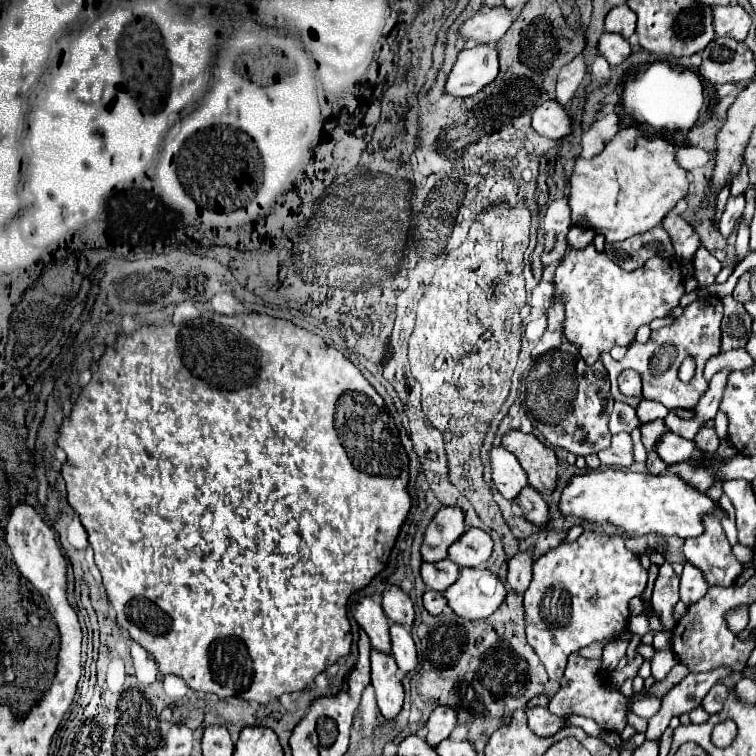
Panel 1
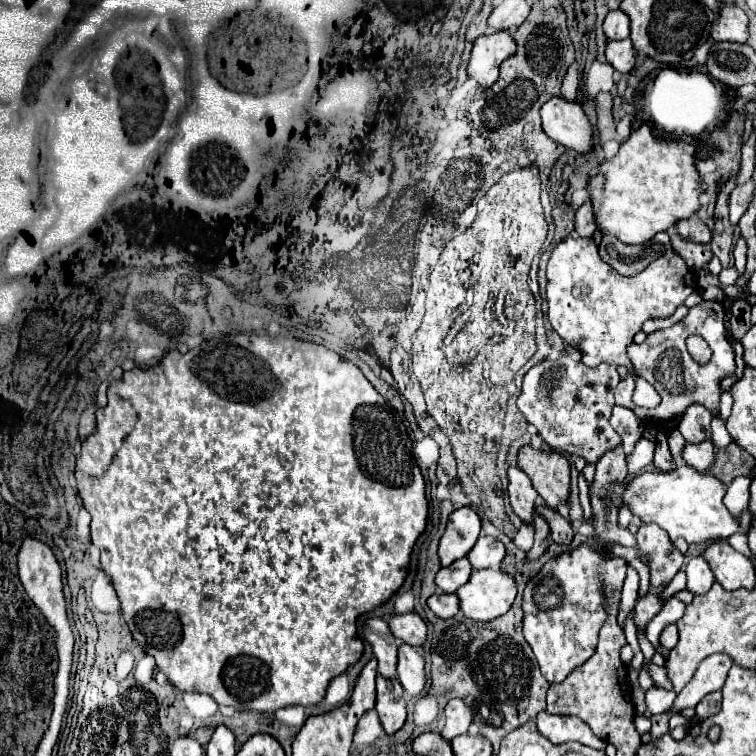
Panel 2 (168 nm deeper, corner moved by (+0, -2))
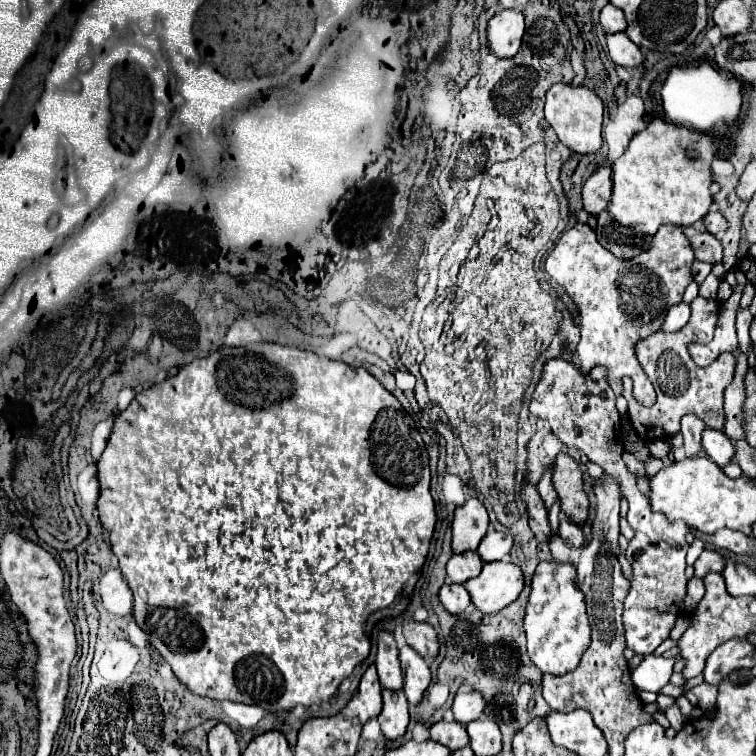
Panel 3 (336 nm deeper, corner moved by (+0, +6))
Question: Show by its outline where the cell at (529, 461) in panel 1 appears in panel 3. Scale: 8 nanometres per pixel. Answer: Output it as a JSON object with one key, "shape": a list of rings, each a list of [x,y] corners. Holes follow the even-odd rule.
{"shape":[[[565,453],[553,463],[553,485],[561,499],[561,511],[575,523],[583,525],[589,519],[589,497],[583,491],[583,471],[577,461]]]}

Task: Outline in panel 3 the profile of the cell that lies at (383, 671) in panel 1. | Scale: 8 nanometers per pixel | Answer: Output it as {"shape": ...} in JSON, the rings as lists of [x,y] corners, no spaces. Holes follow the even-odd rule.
{"shape":[[[383,691],[383,711],[377,717],[381,731],[387,739],[395,741],[405,735],[409,725],[409,711],[407,711],[407,699],[403,691]]]}

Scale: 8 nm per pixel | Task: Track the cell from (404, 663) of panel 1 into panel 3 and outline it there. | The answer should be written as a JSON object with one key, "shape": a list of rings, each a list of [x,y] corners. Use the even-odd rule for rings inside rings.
{"shape":[[[405,645],[399,651],[399,659],[401,659],[401,669],[403,669],[403,679],[405,679],[403,691],[405,691],[405,695],[407,695],[407,699],[409,699],[411,705],[419,705],[421,699],[423,699],[425,689],[431,683],[429,665],[409,645]]]}

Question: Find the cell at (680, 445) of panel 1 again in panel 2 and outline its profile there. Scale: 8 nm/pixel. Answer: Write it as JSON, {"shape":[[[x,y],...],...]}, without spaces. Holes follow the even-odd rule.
{"shape":[[[709,439],[697,445],[687,443],[683,449],[683,461],[689,467],[681,465],[669,473],[653,471],[633,477],[623,489],[621,505],[629,507],[633,517],[637,517],[641,523],[657,523],[661,529],[667,531],[669,539],[673,541],[677,537],[683,537],[687,543],[707,543],[727,539],[733,533],[747,533],[751,527],[751,513],[745,511],[741,519],[735,519],[723,505],[723,495],[727,487],[713,475],[699,473],[707,471],[713,465],[713,455],[715,447]]]}

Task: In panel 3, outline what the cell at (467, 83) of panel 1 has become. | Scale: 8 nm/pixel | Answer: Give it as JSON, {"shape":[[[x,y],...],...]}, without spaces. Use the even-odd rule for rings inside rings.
{"shape":[[[503,9],[495,13],[487,27],[489,49],[497,57],[513,57],[521,47],[521,37],[525,31],[523,13],[513,9]]]}

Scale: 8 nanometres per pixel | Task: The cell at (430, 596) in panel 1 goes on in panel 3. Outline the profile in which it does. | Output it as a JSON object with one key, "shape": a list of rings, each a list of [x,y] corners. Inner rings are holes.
{"shape":[[[455,583],[443,585],[439,591],[439,599],[441,599],[443,607],[451,613],[461,613],[471,603],[467,589],[463,585],[455,585]]]}

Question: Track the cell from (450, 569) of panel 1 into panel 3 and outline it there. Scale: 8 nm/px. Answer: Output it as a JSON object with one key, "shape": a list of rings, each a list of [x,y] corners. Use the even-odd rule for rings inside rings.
{"shape":[[[465,551],[459,555],[453,555],[447,563],[447,575],[453,583],[465,583],[471,577],[477,577],[481,573],[483,561],[475,551]]]}

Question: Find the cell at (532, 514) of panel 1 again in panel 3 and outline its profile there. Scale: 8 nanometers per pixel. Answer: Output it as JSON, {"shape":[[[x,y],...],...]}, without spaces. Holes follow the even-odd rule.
{"shape":[[[569,519],[561,521],[561,525],[559,525],[559,537],[565,541],[567,547],[573,547],[573,549],[579,549],[579,547],[585,545],[585,537],[583,537],[581,527],[577,527],[575,523],[571,523]]]}

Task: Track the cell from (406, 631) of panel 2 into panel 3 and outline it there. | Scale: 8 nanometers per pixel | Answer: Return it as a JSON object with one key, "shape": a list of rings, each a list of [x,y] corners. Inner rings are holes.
{"shape":[[[403,623],[403,635],[409,647],[413,647],[421,657],[431,661],[439,653],[439,637],[429,623]]]}

